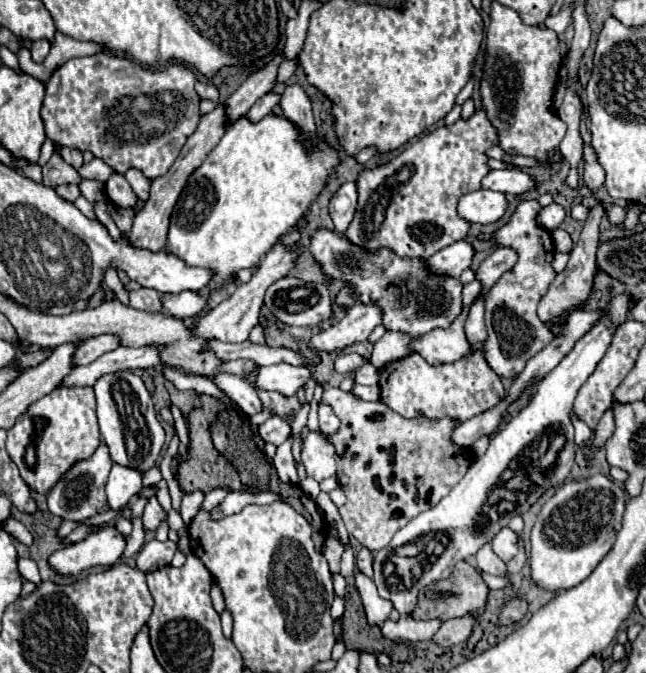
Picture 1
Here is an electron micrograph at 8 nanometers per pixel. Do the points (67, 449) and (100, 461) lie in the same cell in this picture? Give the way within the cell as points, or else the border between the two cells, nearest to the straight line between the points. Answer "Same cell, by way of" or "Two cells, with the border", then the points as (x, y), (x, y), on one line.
Two cells, with the border (47, 495), (77, 462), (88, 460), (102, 443)

